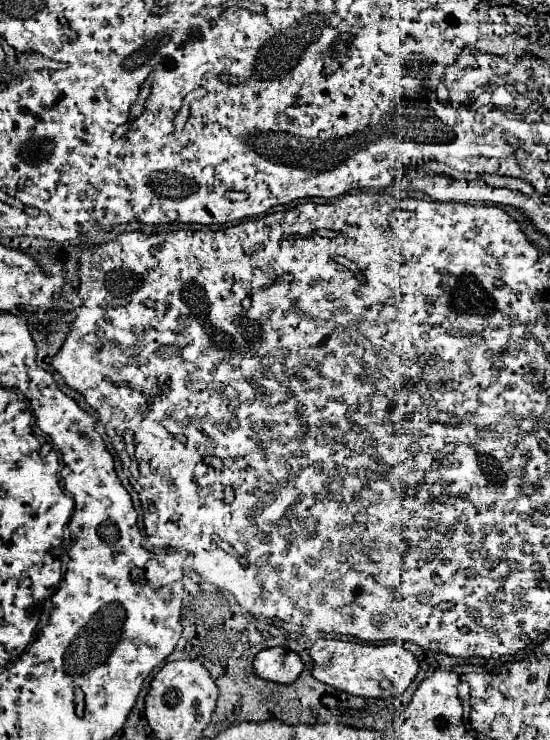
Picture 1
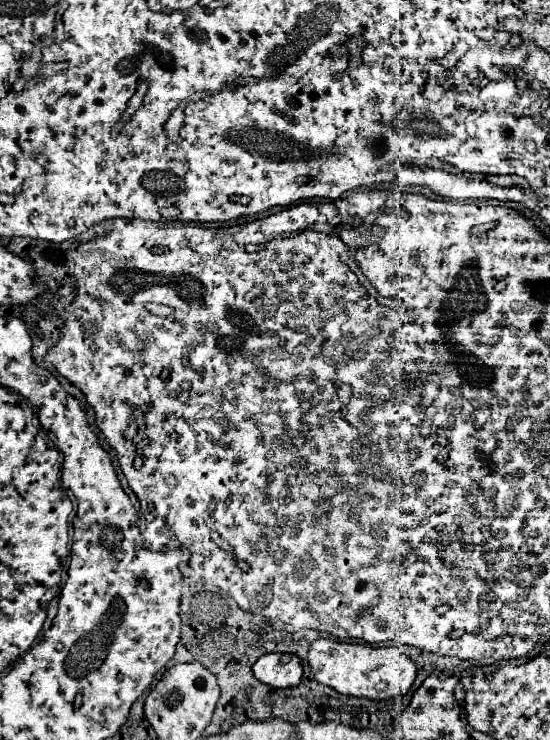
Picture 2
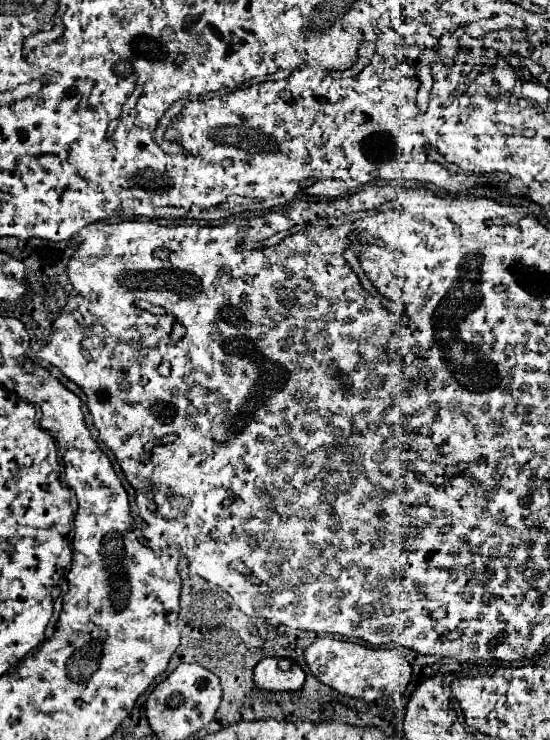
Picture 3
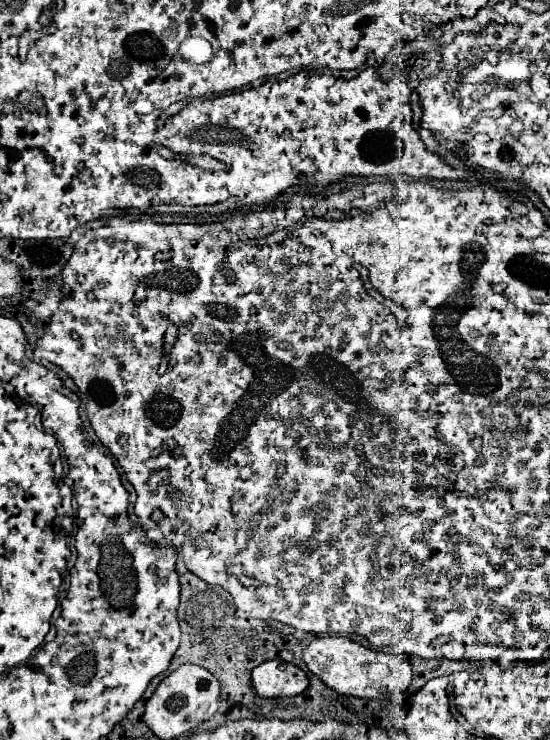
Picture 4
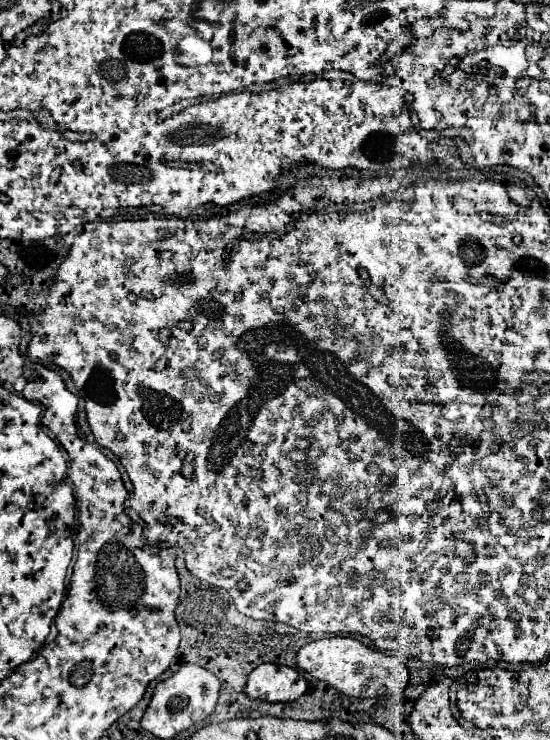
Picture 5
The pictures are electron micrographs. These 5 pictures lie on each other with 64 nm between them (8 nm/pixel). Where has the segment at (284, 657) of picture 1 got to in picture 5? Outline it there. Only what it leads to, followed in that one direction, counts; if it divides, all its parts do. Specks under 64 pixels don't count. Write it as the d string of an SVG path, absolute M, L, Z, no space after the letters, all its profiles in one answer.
M260 664L250 672L246 682L246 694L264 702L296 700L306 688L306 678L298 670L280 664Z

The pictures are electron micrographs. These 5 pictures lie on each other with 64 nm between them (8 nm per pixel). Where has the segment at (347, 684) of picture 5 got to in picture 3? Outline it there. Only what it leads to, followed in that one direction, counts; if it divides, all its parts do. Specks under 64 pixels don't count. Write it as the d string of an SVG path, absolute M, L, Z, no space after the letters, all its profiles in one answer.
M326 636L326 638L318 638L316 642L312 642L306 648L304 656L306 656L310 672L322 684L338 690L340 694L362 698L368 702L404 692L412 680L412 666L406 660L406 656L402 656L396 648L374 650L374 648L366 648L360 644L352 644L352 642Z

